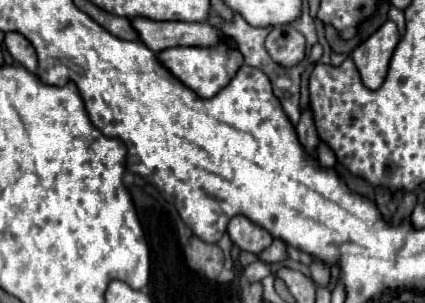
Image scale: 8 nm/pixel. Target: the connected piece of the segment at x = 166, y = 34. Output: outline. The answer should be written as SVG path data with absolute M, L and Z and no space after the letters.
M137 17L131 21L139 39L155 53L175 45L211 47L219 41L221 31L209 23L181 23L181 21L151 21Z

